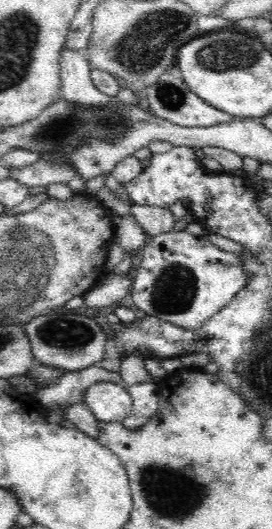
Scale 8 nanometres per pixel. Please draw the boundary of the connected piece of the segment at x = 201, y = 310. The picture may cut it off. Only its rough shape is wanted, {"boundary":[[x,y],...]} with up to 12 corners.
{"boundary":[[184,230],[150,237],[138,310],[198,330],[246,287],[241,259]]}

